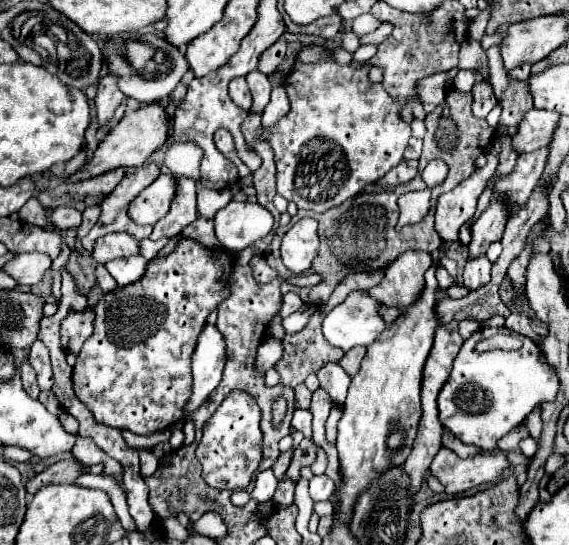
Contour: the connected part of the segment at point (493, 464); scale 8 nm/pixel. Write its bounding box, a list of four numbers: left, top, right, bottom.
[430,447,508,495]

